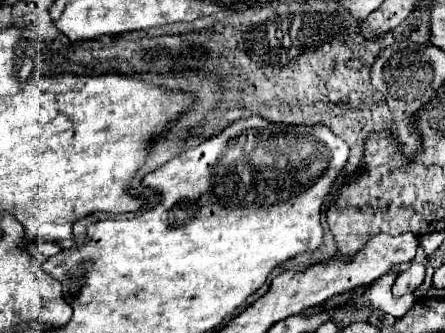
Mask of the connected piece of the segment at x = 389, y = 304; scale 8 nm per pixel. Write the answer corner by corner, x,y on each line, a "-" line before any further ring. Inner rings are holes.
388,273
380,279
376,279
368,289
352,303
354,309
380,309
384,313
390,313
394,317
402,317
408,313
408,309
414,305
414,295
404,295
404,297
392,297
390,287
394,283
396,275

